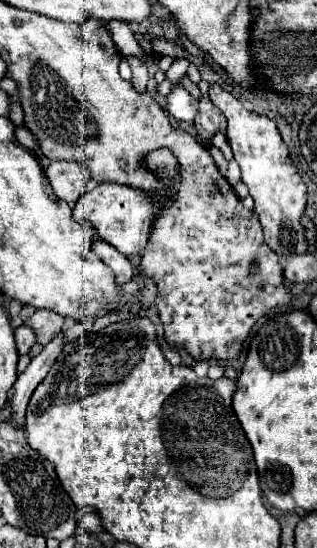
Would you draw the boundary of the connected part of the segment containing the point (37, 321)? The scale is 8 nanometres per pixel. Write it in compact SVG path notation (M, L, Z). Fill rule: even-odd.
M28 305L22 307L20 317L22 317L24 325L28 325L36 331L38 343L42 343L42 345L46 345L64 325L62 315L56 315L54 311L48 311L48 309L34 309Z

